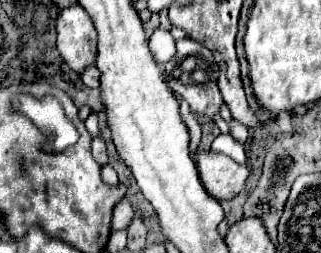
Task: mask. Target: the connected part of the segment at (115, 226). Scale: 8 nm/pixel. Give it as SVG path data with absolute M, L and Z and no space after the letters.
M124 198L124 200L120 200L120 202L116 204L116 208L112 210L112 232L128 228L128 224L130 224L132 216L134 216L134 210L132 210L130 202L128 202L126 198Z

